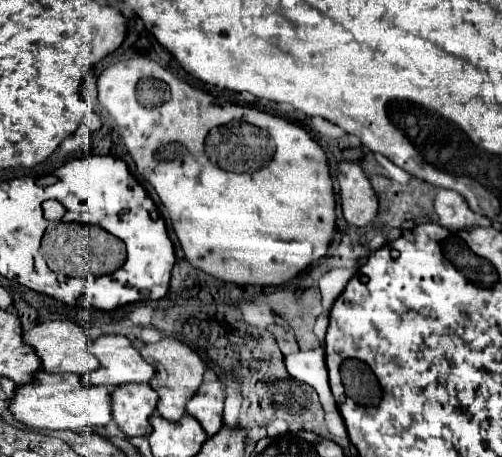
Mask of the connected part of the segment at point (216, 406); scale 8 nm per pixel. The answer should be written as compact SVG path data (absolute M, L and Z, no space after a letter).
M220 382L202 384L196 396L186 404L190 416L194 416L208 436L218 434L222 428L222 410L224 410L224 386Z

